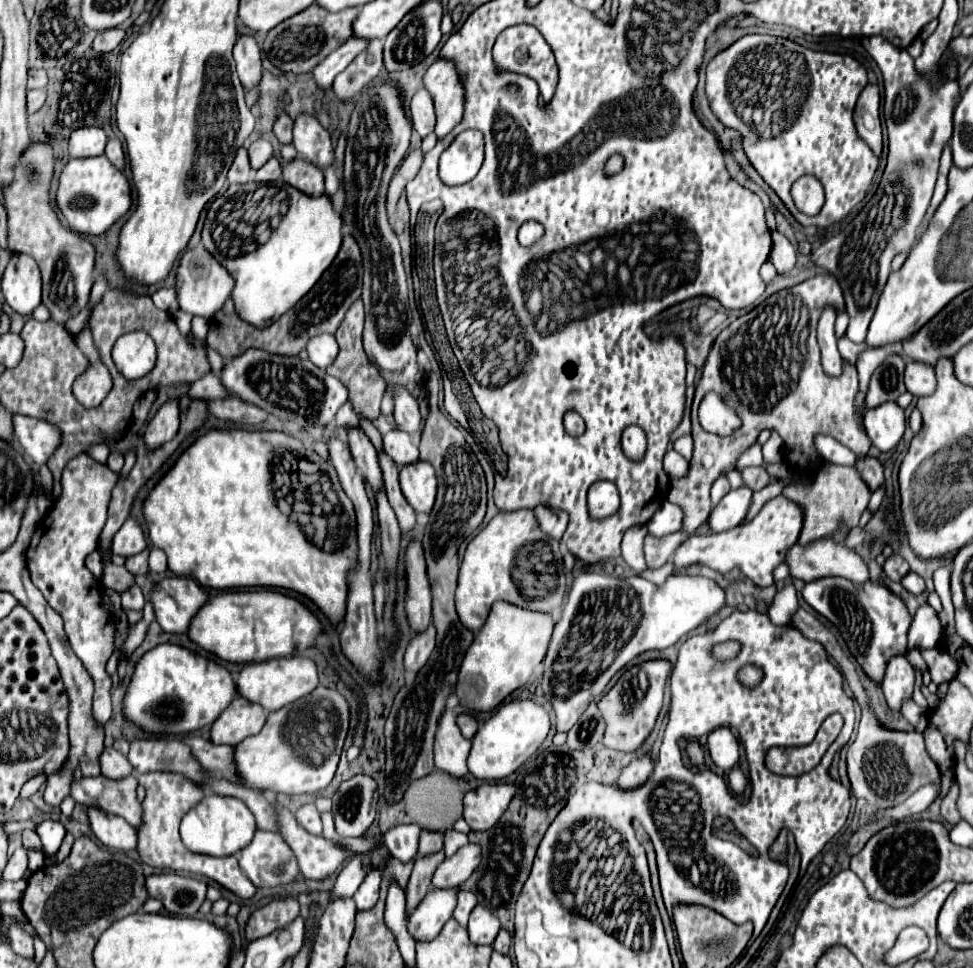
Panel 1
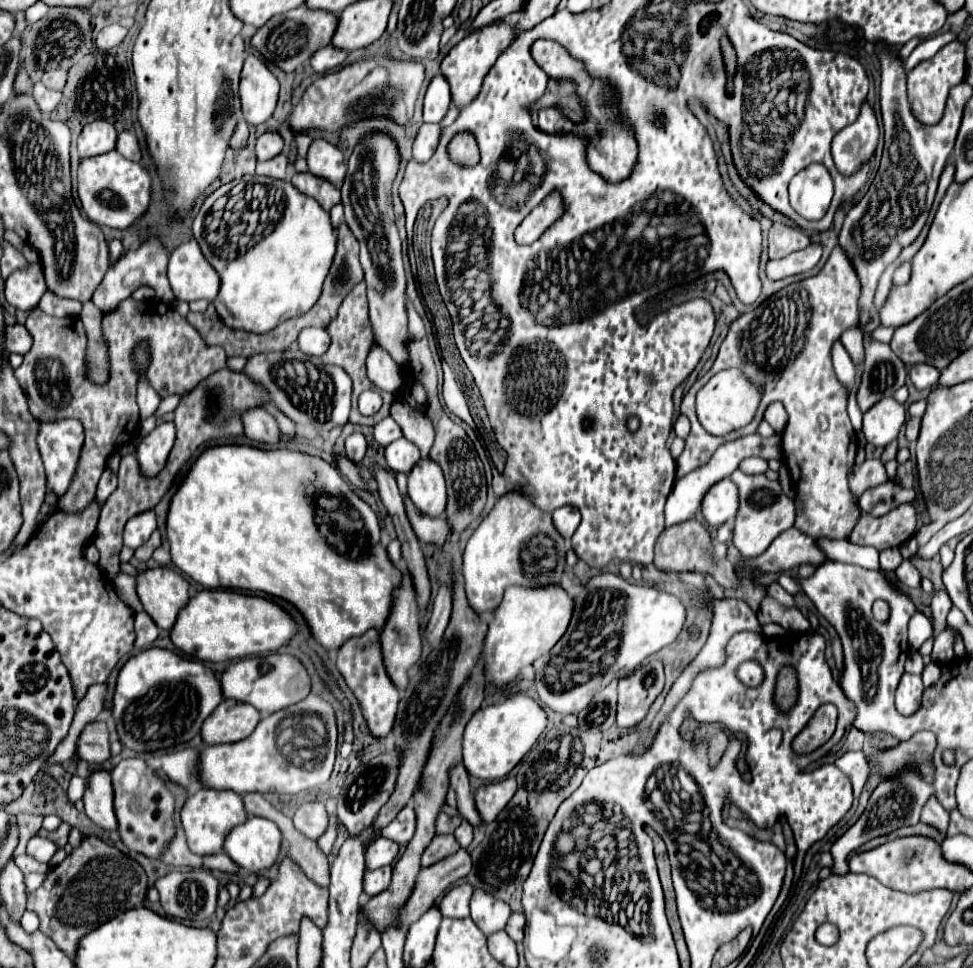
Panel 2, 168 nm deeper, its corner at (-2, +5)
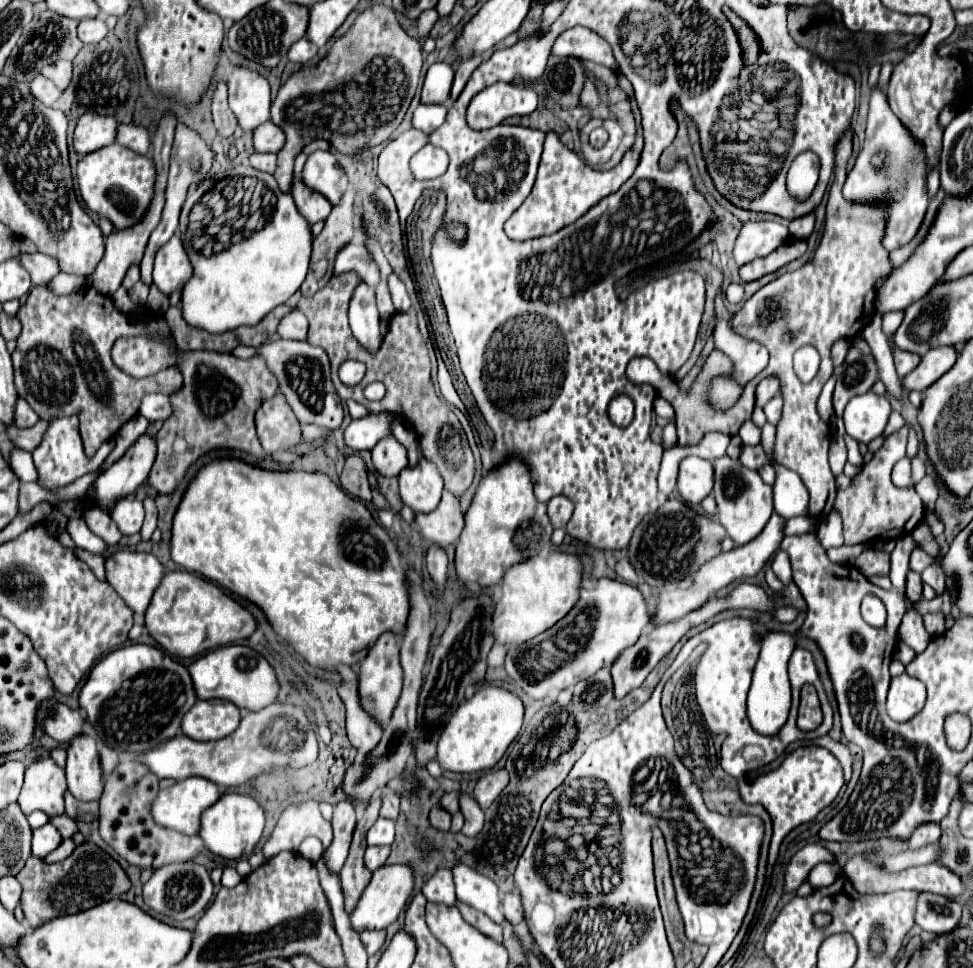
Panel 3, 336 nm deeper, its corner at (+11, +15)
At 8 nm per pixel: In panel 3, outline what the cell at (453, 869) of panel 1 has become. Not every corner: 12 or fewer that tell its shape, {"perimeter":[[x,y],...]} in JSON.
{"perimeter":[[410,867],[376,869],[352,929],[386,929],[406,907]]}

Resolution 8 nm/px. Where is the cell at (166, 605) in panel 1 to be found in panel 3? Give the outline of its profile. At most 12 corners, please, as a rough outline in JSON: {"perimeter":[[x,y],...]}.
{"perimeter":[[122,549],[106,581],[142,621],[164,567],[152,553]]}

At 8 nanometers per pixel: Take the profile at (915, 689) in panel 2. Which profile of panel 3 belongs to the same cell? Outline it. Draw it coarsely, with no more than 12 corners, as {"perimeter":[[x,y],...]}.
{"perimeter":[[906,673],[892,679],[886,709],[896,723],[916,717],[926,687]]}

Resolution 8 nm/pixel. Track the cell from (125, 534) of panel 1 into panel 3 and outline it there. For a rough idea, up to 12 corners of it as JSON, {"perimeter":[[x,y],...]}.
{"perimeter":[[136,497],[116,503],[110,515],[122,535],[136,535],[144,521]]}

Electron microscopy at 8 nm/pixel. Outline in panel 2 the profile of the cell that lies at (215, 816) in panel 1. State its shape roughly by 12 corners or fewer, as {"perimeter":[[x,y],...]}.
{"perimeter":[[203,787],[181,809],[187,845],[221,853],[247,821],[243,797]]}

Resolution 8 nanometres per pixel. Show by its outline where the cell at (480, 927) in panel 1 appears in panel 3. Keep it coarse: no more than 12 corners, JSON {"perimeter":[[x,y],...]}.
{"perimeter":[[462,863],[456,897],[502,925],[498,885]]}

